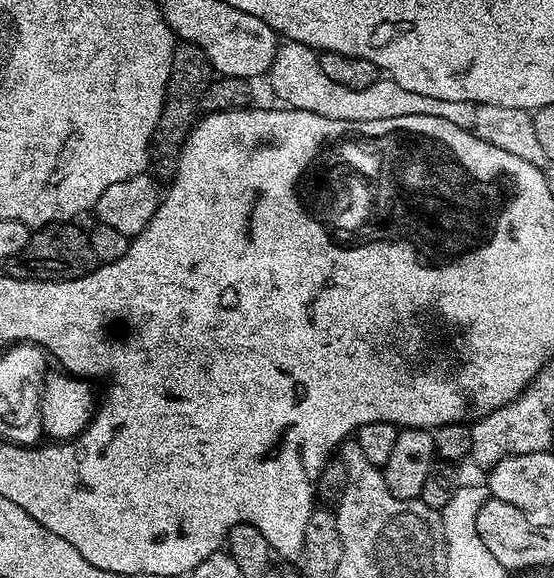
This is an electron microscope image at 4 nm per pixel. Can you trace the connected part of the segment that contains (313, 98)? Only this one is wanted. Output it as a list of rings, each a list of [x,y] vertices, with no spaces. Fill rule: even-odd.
[[[286,40],[279,45],[268,71],[269,78],[270,90],[282,101],[279,103],[283,107],[328,116],[328,120],[392,120],[392,116],[440,116],[440,120],[452,120],[456,128],[468,131],[473,131],[476,124],[475,103],[432,100],[432,96],[400,88],[400,84],[396,84],[389,76],[379,77],[372,88],[344,88],[344,84],[328,80],[328,75],[320,68],[315,50],[299,42]]]

